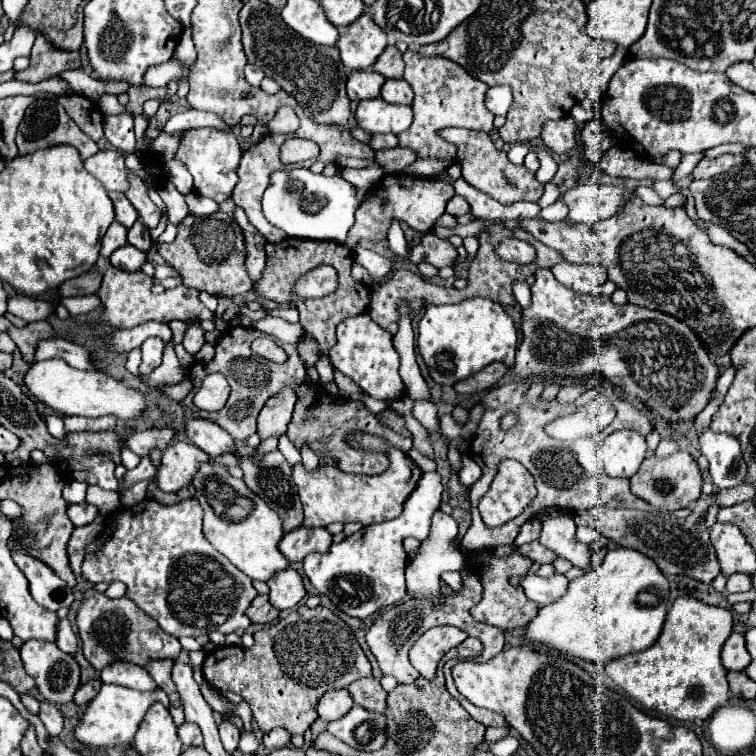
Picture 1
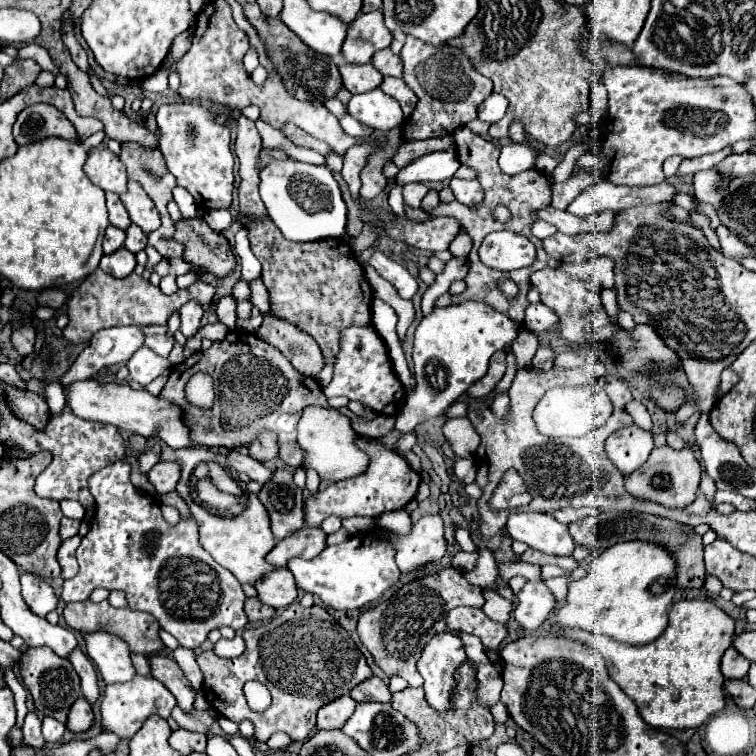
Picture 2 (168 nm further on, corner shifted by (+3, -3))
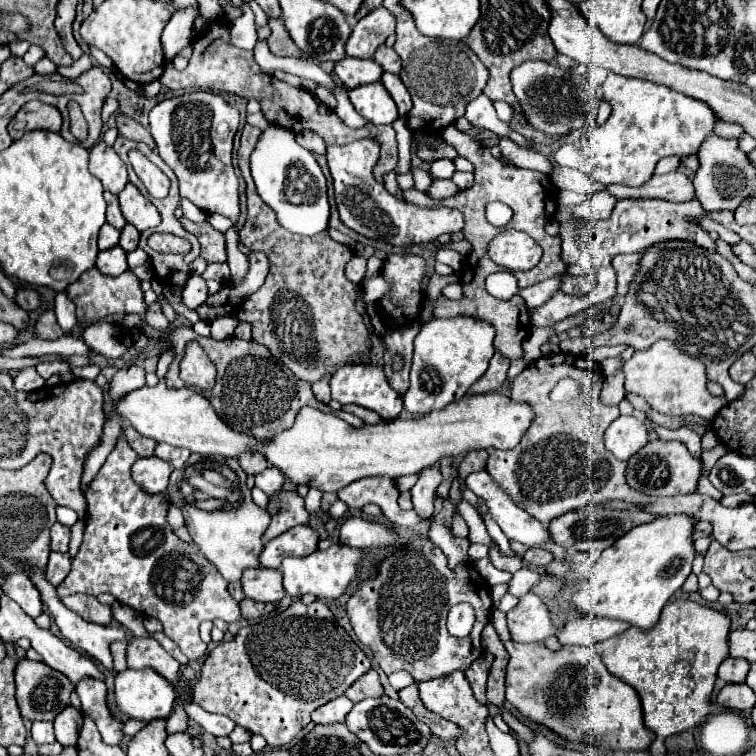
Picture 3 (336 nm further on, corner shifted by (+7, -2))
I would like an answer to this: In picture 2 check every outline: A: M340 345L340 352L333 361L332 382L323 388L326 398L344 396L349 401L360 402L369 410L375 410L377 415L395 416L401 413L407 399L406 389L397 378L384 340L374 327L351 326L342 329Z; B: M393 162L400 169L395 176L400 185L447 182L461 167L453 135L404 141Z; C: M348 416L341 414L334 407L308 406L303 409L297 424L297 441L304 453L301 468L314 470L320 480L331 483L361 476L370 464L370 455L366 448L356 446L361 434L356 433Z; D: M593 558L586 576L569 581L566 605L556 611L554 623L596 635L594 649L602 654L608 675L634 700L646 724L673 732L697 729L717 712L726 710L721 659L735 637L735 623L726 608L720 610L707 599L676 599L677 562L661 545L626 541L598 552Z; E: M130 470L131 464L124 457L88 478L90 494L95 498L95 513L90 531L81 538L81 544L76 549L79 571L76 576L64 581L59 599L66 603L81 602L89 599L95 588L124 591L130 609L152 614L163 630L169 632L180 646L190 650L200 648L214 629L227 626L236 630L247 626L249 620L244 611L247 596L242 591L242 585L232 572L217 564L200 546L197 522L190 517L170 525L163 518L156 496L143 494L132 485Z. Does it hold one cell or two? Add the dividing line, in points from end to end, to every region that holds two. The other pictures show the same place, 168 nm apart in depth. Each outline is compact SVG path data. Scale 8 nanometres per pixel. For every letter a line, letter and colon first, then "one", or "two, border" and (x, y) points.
A: one
B: two, border (454, 150), (446, 149), (425, 153), (400, 169)
C: one
D: two, border (676, 599), (668, 607), (666, 626), (649, 643), (632, 644), (602, 634), (596, 636)
E: one

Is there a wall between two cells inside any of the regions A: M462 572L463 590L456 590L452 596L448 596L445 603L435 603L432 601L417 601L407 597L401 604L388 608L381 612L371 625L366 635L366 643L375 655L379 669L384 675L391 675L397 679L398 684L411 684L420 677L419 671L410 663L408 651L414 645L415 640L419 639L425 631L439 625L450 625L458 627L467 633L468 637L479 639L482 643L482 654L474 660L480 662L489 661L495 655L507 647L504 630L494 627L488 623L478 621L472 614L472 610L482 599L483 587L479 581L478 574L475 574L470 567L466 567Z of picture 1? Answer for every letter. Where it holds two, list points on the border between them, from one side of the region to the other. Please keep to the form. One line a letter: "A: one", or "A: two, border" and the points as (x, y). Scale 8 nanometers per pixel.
A: one

